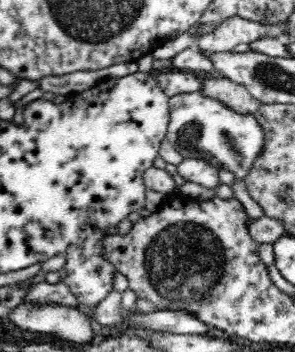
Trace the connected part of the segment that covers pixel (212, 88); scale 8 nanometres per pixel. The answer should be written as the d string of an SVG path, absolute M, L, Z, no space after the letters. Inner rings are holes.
M224 76L206 79L201 93L219 100L240 114L253 114L260 106L260 101L257 101L246 87L238 85Z

